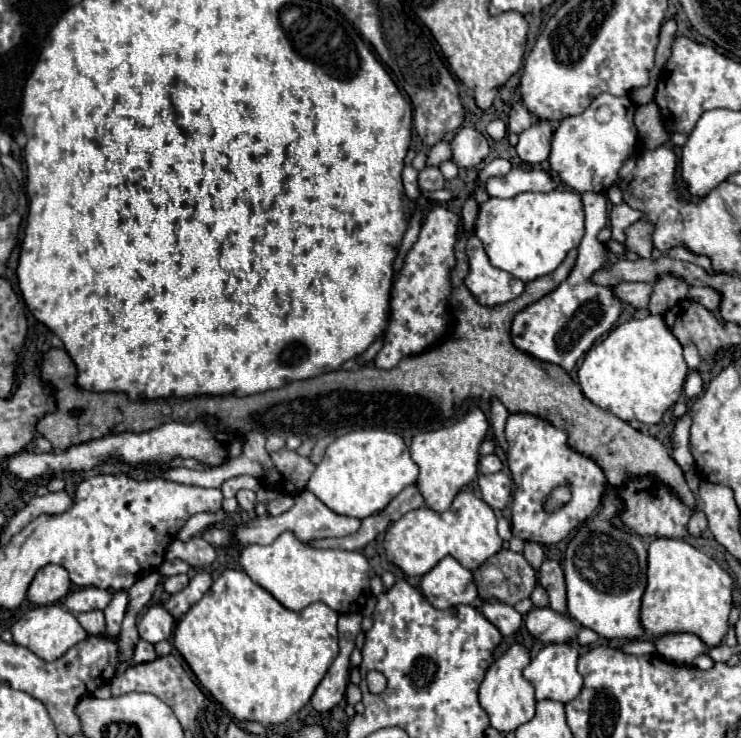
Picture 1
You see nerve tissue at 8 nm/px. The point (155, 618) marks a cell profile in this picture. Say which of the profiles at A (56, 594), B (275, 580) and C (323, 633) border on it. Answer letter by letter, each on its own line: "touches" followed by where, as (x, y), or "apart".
A: apart
B: apart
C: touches (172, 630)

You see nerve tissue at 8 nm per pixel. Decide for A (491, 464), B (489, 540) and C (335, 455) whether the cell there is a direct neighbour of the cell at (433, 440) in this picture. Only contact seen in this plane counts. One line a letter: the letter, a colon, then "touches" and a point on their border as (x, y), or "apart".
A: touches (478, 464)
B: touches (449, 507)
C: touches (415, 464)

